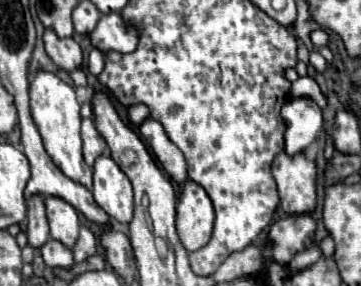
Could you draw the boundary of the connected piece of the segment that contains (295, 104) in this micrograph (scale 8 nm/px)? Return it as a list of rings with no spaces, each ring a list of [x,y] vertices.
[[[289,99],[281,117],[285,121],[285,153],[297,155],[305,151],[319,135],[323,127],[321,109],[311,99]]]

